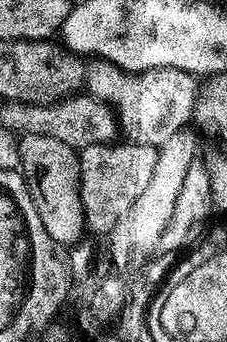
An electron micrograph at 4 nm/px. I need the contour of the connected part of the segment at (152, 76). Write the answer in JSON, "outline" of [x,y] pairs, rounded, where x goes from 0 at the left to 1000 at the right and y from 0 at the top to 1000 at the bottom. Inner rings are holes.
{"outline":[[[436,167],[383,184],[379,251],[396,275],[423,289],[445,289],[463,301],[498,307],[498,322],[520,351],[581,383],[599,409],[696,424],[767,389],[767,383],[811,380],[841,348],[841,333],[859,325],[859,298],[885,289],[885,243],[837,208],[802,208],[775,196],[705,196],[696,190],[652,193],[652,208],[555,208],[542,196],[520,196],[471,167]]]}

